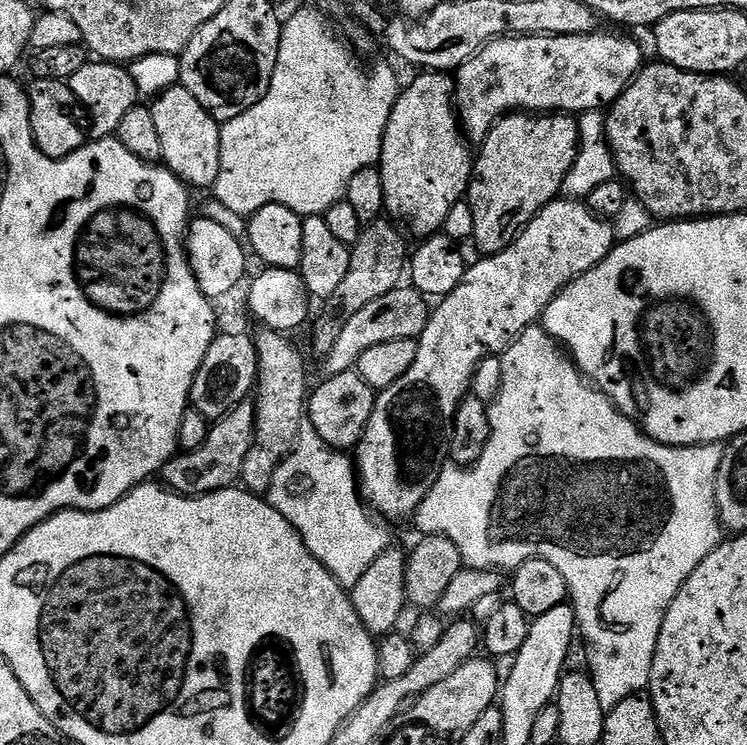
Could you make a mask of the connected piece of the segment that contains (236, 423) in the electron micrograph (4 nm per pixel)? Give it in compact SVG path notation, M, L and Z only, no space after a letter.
M247 399L209 427L206 442L202 442L198 450L180 452L167 460L162 469L165 480L163 483L179 496L205 496L233 487L240 480L246 454L250 454L255 429L256 405L251 399Z

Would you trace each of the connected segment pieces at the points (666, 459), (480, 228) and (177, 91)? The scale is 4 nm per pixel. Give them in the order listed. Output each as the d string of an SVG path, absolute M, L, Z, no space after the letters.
M543 327L527 328L523 334L500 356L502 362L502 390L493 404L488 405L490 438L482 458L467 466L448 466L434 482L430 494L420 503L414 514L414 521L421 533L430 536L445 536L458 546L460 559L467 567L478 570L515 570L527 560L545 560L558 569L566 578L570 603L576 611L579 635L588 643L588 660L596 664L594 679L598 698L605 702L625 700L641 695L647 689L652 673L654 654L658 646L658 634L662 630L664 615L674 602L678 590L694 574L694 570L711 552L722 543L722 525L716 505L716 479L722 466L724 448L720 444L695 444L675 448L651 440L633 417L623 416L612 404L609 396L597 390L576 367L571 356Z
M509 114L479 145L466 203L474 214L471 239L484 256L506 250L520 231L564 191L566 174L578 158L580 121L572 114Z
M182 86L166 89L151 101L150 107L158 129L158 138L162 138L163 163L183 184L187 184L189 189L211 189L215 185L220 169L220 124L218 121L204 109L202 102L198 102L198 98L194 98L194 94L190 94L190 90Z

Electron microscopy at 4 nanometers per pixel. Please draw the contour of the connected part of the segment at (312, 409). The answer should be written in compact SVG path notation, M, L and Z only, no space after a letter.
M343 372L321 379L321 384L311 389L306 405L306 420L318 430L318 438L333 450L352 450L360 443L362 434L374 414L377 389L368 385L359 372Z

